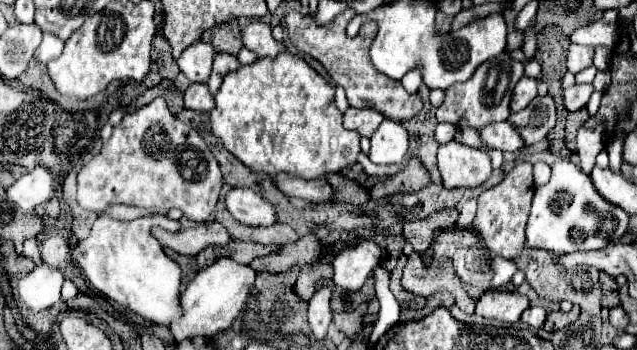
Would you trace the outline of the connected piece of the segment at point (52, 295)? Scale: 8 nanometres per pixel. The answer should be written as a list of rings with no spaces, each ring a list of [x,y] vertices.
[[[47,264],[35,266],[31,274],[27,274],[23,280],[19,280],[17,290],[21,300],[27,304],[31,312],[51,308],[61,300],[61,286],[63,286],[63,274],[55,268],[49,268]]]

